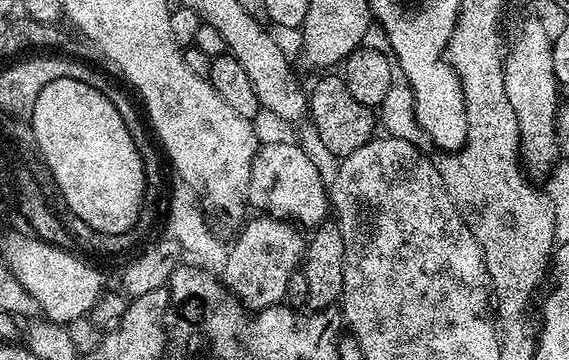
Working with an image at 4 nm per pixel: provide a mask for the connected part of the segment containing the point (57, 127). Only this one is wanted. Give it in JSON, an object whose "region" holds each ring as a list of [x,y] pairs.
{"region":[[[56,79],[51,81],[51,85],[46,85],[43,93],[39,93],[39,98],[35,101],[35,109],[31,116],[31,136],[37,143],[37,154],[39,159],[48,167],[48,174],[52,178],[55,187],[61,190],[61,195],[65,198],[65,203],[69,206],[69,211],[74,215],[74,220],[80,221],[99,234],[121,234],[127,233],[136,223],[140,215],[140,209],[145,203],[144,193],[146,191],[143,161],[140,159],[139,149],[135,149],[135,141],[131,133],[127,133],[127,125],[123,125],[123,117],[119,117],[119,109],[107,101],[107,97],[101,92],[100,86],[92,87],[85,79]]]}

